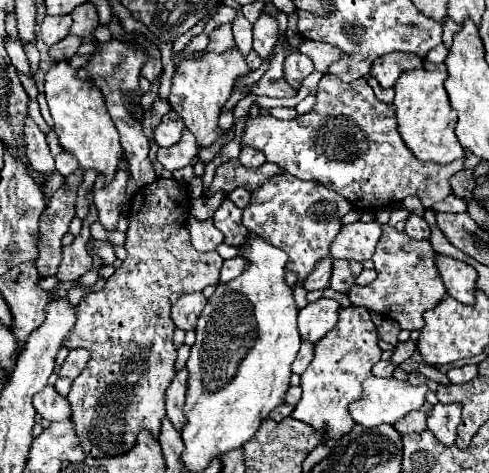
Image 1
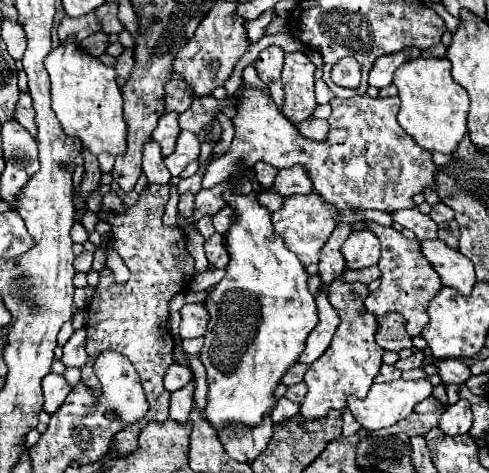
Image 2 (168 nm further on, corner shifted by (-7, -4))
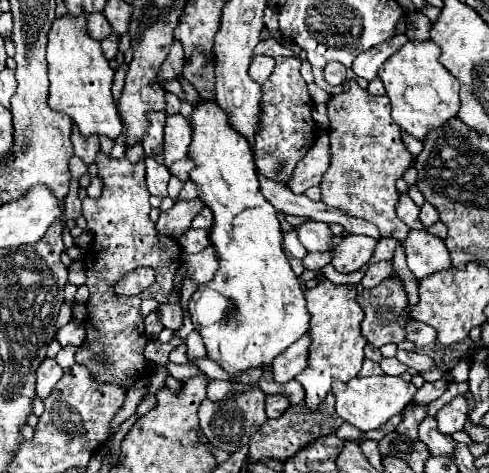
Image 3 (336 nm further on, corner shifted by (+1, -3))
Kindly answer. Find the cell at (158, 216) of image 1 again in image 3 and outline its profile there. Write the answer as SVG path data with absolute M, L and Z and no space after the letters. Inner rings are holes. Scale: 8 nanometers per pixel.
M98 154L96 158L96 166L98 166L98 174L104 180L104 190L100 194L100 198L86 198L82 202L84 208L84 218L88 222L88 228L94 232L94 240L92 240L92 248L86 252L84 262L86 262L86 286L90 288L90 298L86 302L86 342L84 346L80 346L80 350L76 352L76 362L82 366L88 366L93 376L98 381L106 381L108 384L118 384L122 386L126 392L146 374L150 360L146 360L146 356L142 354L142 350L146 348L146 344L150 342L150 338L144 332L144 318L140 314L140 304L146 298L164 298L166 296L166 287L170 292L170 284L174 280L176 270L182 264L182 248L178 244L178 240L170 238L170 236L162 236L156 232L156 224L150 222L148 214L150 214L150 192L146 188L144 182L144 162L133 164L130 160L112 160L106 154ZM136 268L152 268L156 272L156 280L154 286L146 288L144 292L136 294L136 296L118 296L114 292L114 286L118 284L118 280L122 280L128 272L136 270ZM98 354L106 354L110 356L108 359L112 362L112 366L104 366L94 360L94 356Z

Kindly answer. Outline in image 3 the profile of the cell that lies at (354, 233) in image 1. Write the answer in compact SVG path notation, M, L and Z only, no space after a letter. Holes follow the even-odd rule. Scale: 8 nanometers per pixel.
M346 234L342 242L332 250L332 266L342 272L350 274L366 266L374 254L376 240L370 236L356 236L356 234Z

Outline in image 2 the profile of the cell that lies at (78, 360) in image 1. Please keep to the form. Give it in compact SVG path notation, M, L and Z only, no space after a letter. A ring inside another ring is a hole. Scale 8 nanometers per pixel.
M76 329L64 345L62 361L66 367L84 367L86 361L86 329Z

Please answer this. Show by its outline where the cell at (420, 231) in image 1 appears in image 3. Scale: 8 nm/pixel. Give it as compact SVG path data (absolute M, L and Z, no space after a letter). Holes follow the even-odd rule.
M406 194L400 196L400 204L396 206L398 218L400 218L408 228L412 228L412 230L424 230L424 226L420 224L420 218L418 218L418 214L420 214L418 210L420 210L420 208L412 202L410 196L406 196Z

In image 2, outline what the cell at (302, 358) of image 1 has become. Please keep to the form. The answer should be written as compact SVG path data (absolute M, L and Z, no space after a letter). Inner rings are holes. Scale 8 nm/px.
M304 363L292 365L292 367L288 369L288 373L280 379L280 383L282 383L282 385L294 385L294 383L298 383L298 381L304 377L306 369L308 369L308 365L304 365Z

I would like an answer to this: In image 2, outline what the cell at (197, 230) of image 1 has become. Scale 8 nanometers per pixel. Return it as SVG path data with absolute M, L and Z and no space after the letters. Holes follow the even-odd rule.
M214 233L214 235L204 243L204 249L206 249L206 257L208 257L210 267L214 267L214 269L224 269L224 267L228 265L228 251L226 251L226 245L224 245L224 235Z

